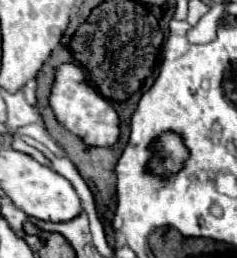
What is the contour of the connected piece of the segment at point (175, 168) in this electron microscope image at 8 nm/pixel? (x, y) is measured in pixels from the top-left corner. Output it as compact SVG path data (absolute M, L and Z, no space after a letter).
M160 133L160 137L156 137L156 141L152 141L148 149L152 151L148 171L158 177L178 173L190 157L188 147L178 133Z

